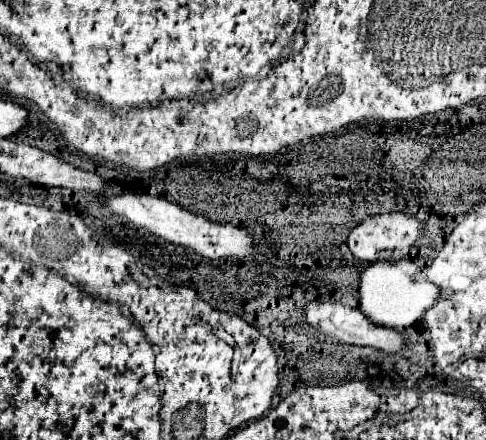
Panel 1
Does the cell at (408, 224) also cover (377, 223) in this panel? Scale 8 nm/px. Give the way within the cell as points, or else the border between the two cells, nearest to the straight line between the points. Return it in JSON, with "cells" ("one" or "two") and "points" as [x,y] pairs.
{"cells":"one","points":[[393,222]]}

